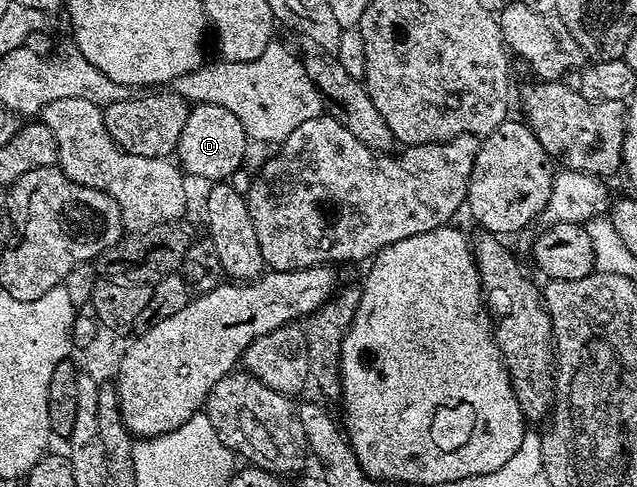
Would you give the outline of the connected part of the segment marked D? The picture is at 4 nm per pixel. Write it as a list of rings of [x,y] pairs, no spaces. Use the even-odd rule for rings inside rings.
[[[196,104],[188,111],[174,154],[185,175],[205,178],[208,184],[220,184],[243,167],[240,165],[248,154],[248,142],[248,129],[234,112],[226,112],[226,108],[212,104]]]

